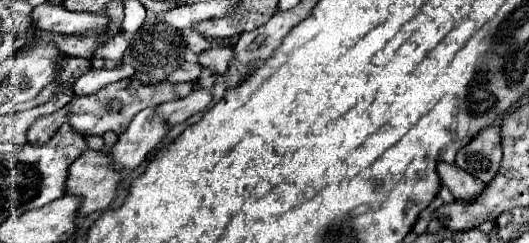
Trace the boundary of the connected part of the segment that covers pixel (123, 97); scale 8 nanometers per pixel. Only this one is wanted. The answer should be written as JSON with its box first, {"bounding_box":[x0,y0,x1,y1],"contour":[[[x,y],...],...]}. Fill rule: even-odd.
{"bounding_box":[28,78,192,144],"contour":[[[126,78],[126,80],[120,80],[120,82],[114,82],[114,84],[108,84],[104,88],[100,88],[98,92],[94,94],[88,94],[88,96],[74,96],[72,102],[68,102],[64,108],[60,108],[58,112],[54,114],[48,114],[48,116],[42,116],[38,118],[30,128],[28,128],[28,142],[34,142],[34,144],[44,144],[48,142],[56,132],[58,128],[64,124],[64,122],[74,122],[78,116],[86,116],[86,136],[88,134],[98,134],[102,136],[104,132],[112,130],[116,134],[124,132],[130,124],[130,120],[144,108],[148,106],[158,106],[162,102],[170,102],[170,100],[176,100],[176,98],[184,98],[192,92],[192,84],[190,82],[182,82],[182,84],[170,84],[170,82],[160,82],[160,84],[154,84],[154,86],[140,86],[138,80],[134,78]]]}

